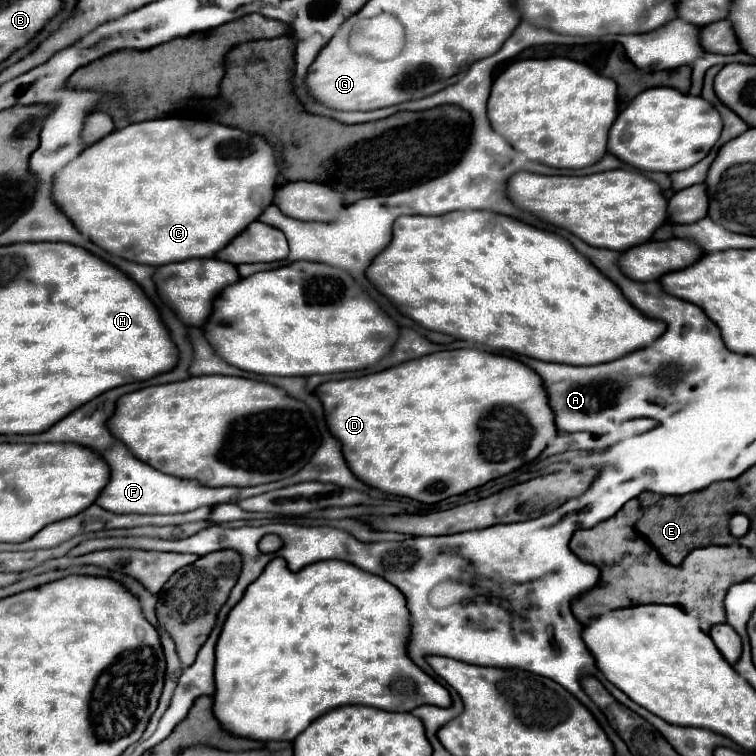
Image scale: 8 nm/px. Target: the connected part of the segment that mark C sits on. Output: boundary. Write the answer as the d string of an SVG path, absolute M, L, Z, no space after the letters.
M152 119L112 131L102 141L86 147L74 161L58 171L52 201L94 245L122 259L142 265L168 265L170 261L214 257L234 235L246 229L272 205L278 157L264 137L212 121Z

